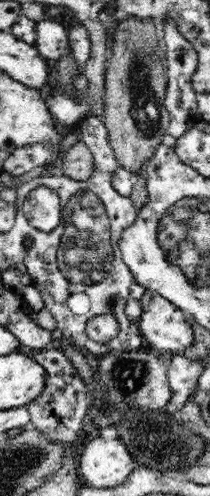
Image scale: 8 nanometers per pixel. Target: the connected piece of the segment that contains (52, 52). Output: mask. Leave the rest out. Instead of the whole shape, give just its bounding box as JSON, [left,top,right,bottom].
[34,19,68,60]

